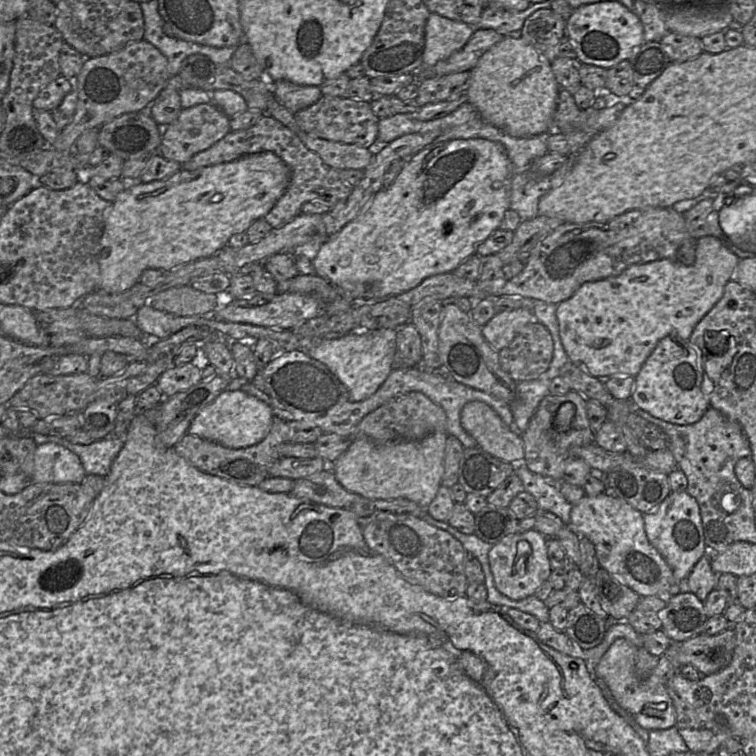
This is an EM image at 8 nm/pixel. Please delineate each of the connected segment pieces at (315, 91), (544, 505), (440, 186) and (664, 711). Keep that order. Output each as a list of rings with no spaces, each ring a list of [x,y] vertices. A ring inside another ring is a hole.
[[[284,79],[273,81],[273,95],[293,114],[314,104],[322,96],[320,86],[298,85]]]
[[[524,458],[511,462],[522,481],[524,491],[530,493],[536,500],[538,508],[558,516],[565,525],[570,525],[570,513],[573,504],[568,502],[559,490],[559,485],[553,480],[528,469]]]
[[[482,138],[474,139],[453,139],[432,143],[423,148],[416,154],[406,159],[401,172],[388,188],[382,188],[372,199],[370,199],[362,208],[360,214],[347,223],[335,235],[330,236],[318,249],[316,257],[312,260],[316,275],[328,280],[333,285],[341,285],[345,281],[362,282],[369,286],[369,299],[382,300],[389,296],[397,296],[403,292],[413,289],[424,279],[443,273],[452,273],[452,271],[470,256],[476,254],[478,244],[486,240],[495,230],[503,219],[505,212],[510,209],[510,194],[512,188],[512,165],[508,158],[505,147],[499,143]],[[372,254],[377,257],[377,262],[367,264],[364,257]],[[343,257],[349,259],[350,264],[347,267],[341,267],[338,263]]]
[[[626,639],[615,640],[600,659],[596,677],[603,680],[615,702],[647,731],[666,730],[676,724],[676,712],[665,685],[650,686],[636,670],[637,647]]]

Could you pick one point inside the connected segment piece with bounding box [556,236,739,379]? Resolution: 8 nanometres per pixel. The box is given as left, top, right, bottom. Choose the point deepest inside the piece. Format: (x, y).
(609, 327)

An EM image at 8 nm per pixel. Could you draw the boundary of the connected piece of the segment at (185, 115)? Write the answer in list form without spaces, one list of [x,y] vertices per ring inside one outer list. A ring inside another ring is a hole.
[[[201,103],[182,108],[177,119],[162,129],[158,153],[167,160],[184,164],[195,154],[208,149],[230,132],[229,121],[230,117],[214,104]]]

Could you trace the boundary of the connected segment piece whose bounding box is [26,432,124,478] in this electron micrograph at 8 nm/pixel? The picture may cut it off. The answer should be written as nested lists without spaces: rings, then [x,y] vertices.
[[[28,432],[26,434],[30,435],[37,445],[50,442],[67,448],[80,458],[87,475],[104,478],[109,474],[113,461],[124,445],[124,438],[100,439],[88,445],[80,445],[63,437]]]

